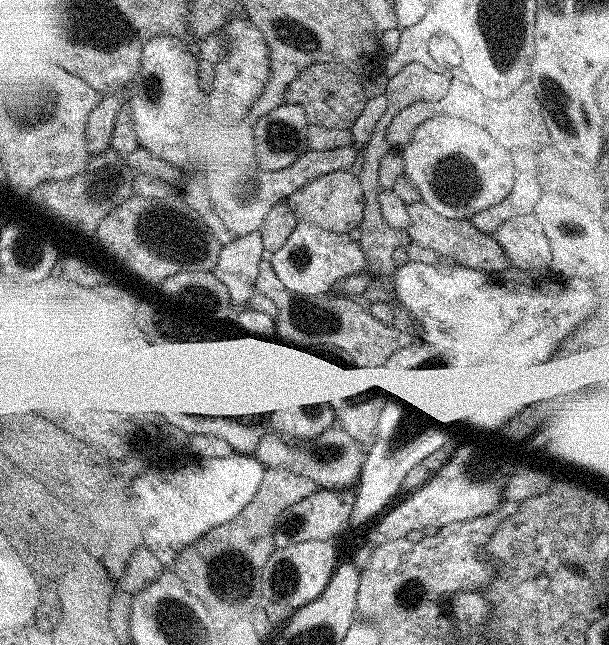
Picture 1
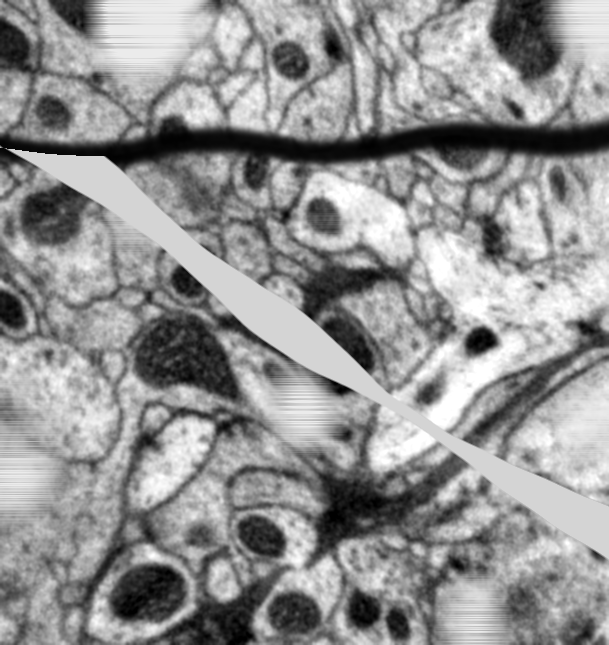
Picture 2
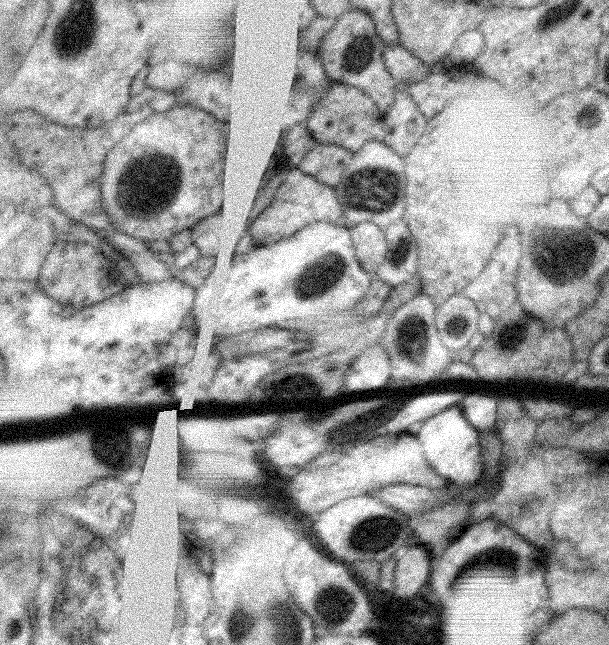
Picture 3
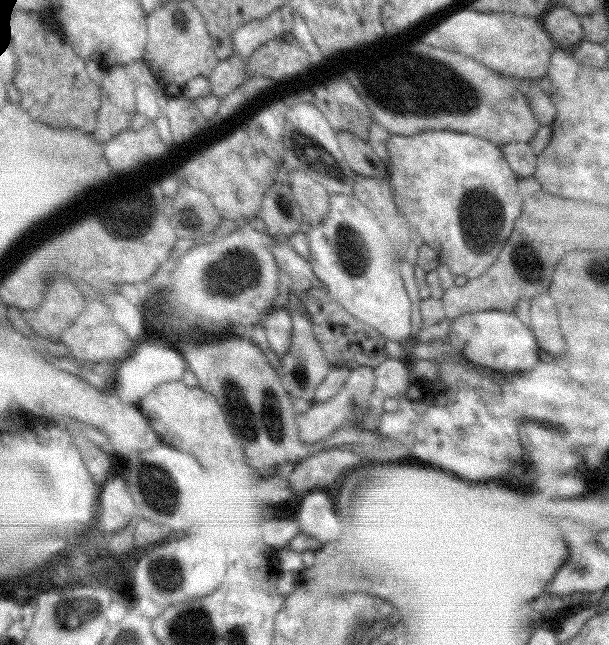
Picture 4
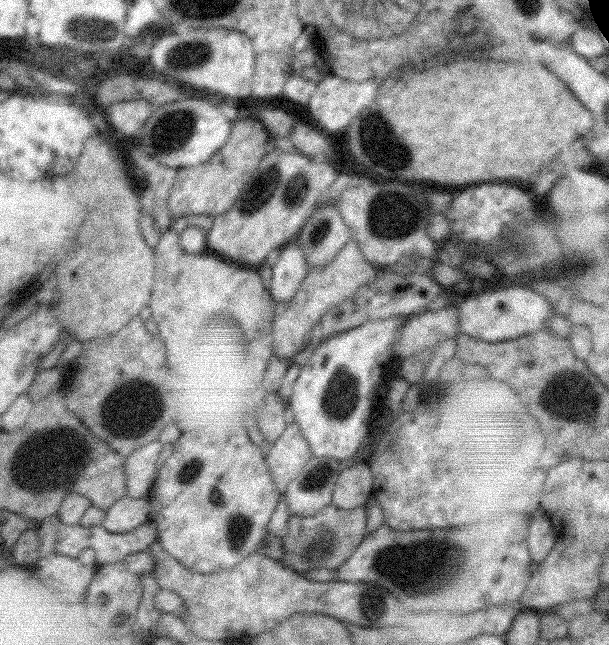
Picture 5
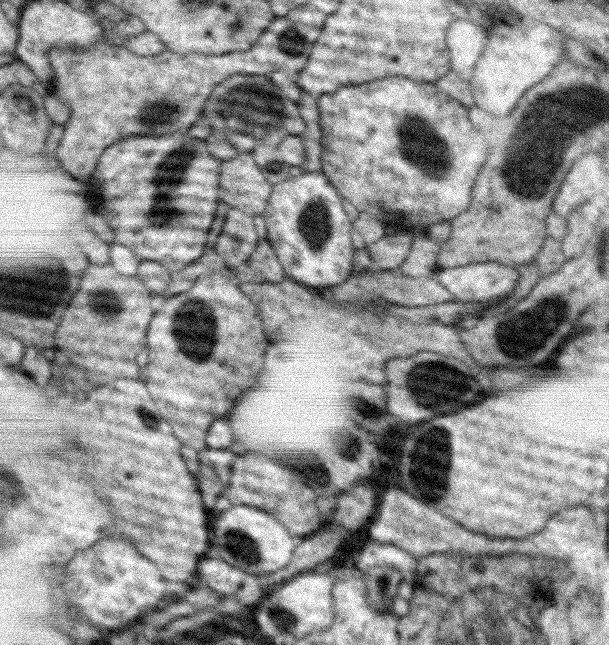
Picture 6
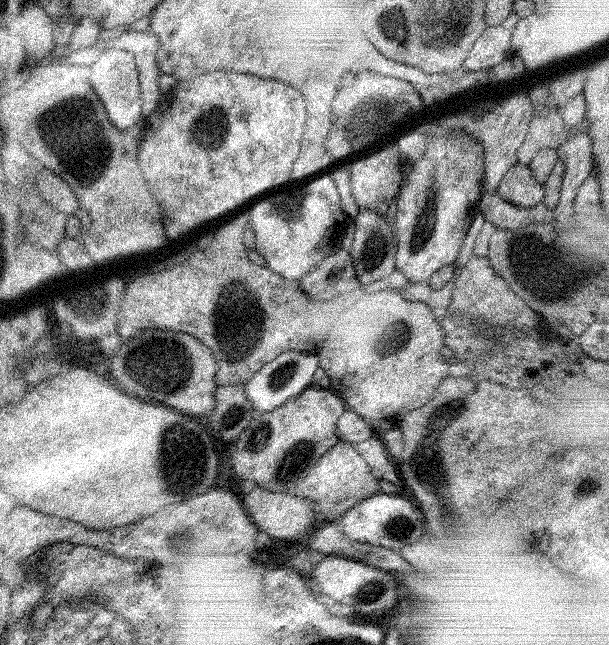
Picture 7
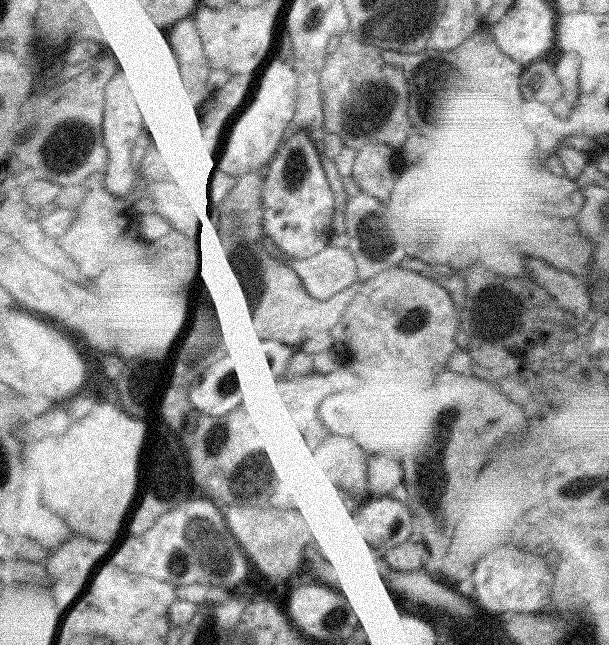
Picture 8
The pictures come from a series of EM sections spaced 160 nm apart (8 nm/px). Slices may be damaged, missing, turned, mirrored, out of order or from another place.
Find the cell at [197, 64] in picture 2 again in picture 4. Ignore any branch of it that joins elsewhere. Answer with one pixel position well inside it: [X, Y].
[226, 76]

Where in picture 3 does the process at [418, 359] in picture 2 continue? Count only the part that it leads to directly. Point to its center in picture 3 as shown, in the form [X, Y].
[234, 380]

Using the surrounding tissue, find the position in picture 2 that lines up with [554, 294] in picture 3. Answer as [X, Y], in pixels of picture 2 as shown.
[60, 247]

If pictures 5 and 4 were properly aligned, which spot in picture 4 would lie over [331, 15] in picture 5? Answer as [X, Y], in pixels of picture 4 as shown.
[301, 615]

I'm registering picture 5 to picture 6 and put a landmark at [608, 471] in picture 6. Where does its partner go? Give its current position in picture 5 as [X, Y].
[556, 83]

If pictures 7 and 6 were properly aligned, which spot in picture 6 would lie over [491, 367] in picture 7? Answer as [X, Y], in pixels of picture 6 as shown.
[112, 370]

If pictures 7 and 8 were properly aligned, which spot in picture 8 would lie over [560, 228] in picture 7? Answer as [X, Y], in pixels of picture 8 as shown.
[593, 210]

